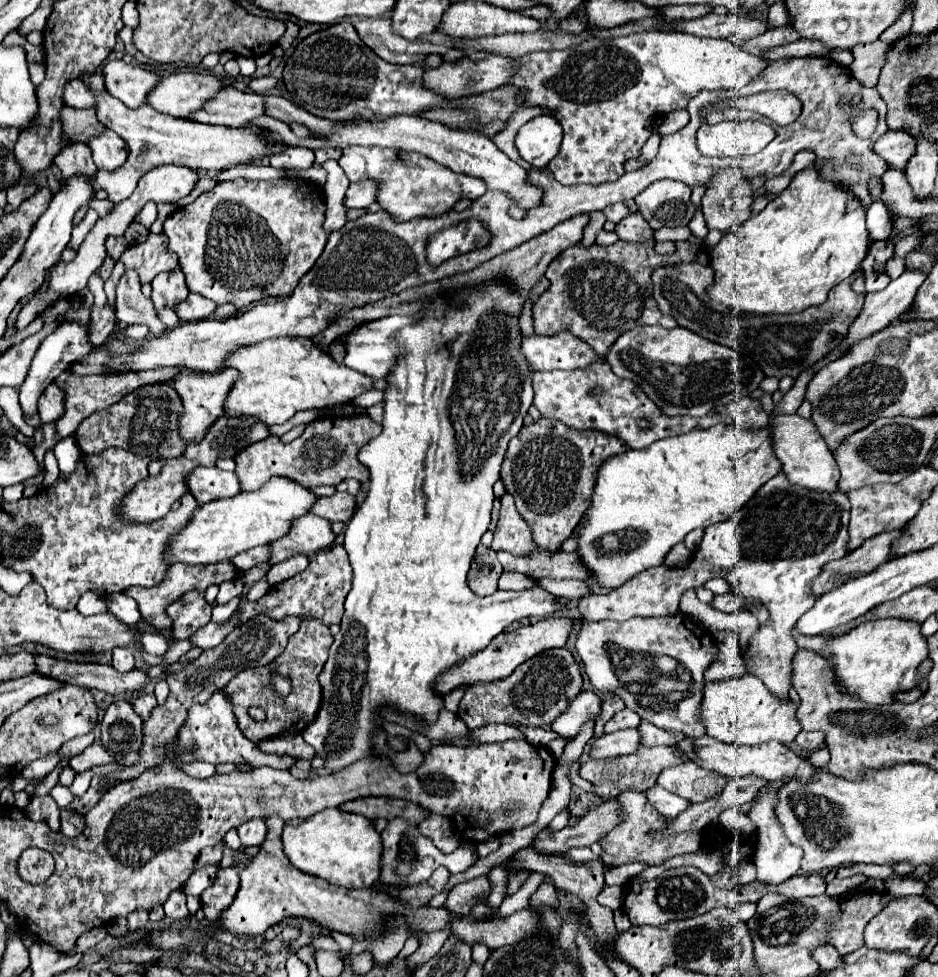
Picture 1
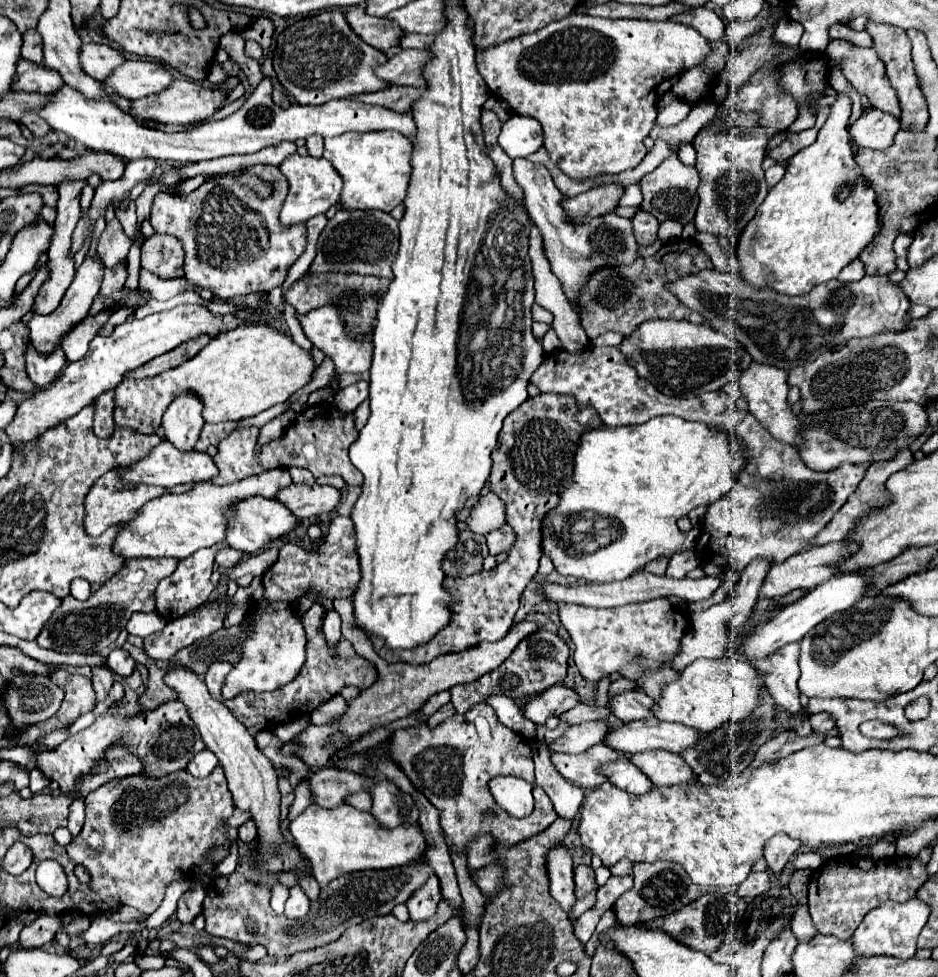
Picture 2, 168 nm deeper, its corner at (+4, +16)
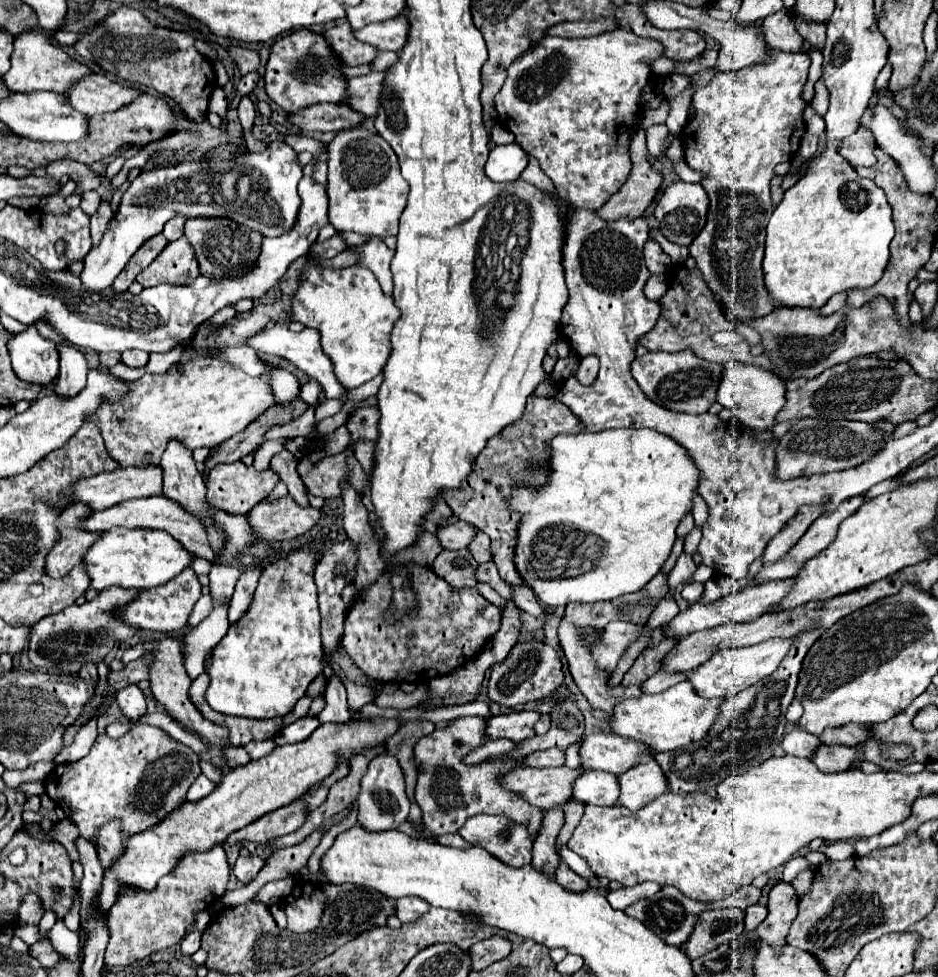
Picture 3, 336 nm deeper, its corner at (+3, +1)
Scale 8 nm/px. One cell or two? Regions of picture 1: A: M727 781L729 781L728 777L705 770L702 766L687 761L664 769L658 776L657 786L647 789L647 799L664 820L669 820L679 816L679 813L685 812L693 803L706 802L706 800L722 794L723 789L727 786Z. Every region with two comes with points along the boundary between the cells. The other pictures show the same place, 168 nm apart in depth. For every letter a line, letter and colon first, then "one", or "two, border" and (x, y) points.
A: two, border (657, 785), (675, 794), (693, 802)

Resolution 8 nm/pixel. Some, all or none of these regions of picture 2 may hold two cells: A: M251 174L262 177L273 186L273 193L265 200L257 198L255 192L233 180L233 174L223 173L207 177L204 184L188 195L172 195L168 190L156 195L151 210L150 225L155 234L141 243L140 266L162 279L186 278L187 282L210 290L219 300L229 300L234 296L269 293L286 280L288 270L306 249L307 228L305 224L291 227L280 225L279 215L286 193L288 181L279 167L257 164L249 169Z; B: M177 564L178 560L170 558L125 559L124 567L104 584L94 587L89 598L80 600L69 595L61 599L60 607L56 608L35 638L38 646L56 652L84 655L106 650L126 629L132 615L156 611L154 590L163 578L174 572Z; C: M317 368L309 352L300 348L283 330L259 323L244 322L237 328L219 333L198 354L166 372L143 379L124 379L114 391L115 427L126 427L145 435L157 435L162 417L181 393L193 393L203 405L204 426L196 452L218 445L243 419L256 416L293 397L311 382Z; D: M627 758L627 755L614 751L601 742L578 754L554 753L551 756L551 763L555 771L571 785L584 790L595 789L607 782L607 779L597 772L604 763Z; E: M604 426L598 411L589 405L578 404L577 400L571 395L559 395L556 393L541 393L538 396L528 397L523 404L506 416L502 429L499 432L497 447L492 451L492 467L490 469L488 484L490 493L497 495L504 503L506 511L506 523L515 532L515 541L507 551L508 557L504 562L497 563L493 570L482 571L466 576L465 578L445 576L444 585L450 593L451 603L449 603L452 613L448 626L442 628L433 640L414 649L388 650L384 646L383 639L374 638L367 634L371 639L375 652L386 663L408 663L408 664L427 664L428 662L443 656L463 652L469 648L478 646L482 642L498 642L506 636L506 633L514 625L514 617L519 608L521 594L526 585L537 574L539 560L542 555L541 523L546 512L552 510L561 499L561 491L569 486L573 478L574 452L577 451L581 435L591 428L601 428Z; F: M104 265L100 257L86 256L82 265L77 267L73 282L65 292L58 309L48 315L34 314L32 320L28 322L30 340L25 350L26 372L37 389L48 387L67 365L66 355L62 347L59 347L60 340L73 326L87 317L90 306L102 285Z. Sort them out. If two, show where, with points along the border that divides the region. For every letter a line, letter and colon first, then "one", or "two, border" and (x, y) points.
A: two, border (155, 233), (169, 233), (182, 245), (184, 252), (182, 270), (184, 276)
B: one
C: two, border (239, 421), (221, 422), (204, 423)
D: one
E: one
F: two, border (30, 339), (32, 344), (42, 352), (48, 352), (55, 346), (58, 347)

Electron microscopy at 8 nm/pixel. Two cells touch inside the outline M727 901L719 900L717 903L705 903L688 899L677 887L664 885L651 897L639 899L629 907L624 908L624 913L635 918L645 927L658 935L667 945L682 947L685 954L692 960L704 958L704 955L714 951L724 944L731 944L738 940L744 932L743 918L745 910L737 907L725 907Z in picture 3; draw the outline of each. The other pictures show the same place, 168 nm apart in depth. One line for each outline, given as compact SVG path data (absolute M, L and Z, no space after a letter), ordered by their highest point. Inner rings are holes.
M664 885L660 891L657 891L651 897L639 899L639 901L624 908L624 913L630 915L631 918L641 921L645 927L651 929L667 945L682 947L683 943L691 935L695 922L697 922L701 912L709 909L717 909L717 907L725 907L725 905L729 905L729 903L724 900L719 900L717 903L694 901L694 899L688 899L687 896L683 895L677 887Z
M737 907L701 912L691 935L683 943L683 951L692 960L700 959L717 947L738 940L744 932L744 916L745 910Z

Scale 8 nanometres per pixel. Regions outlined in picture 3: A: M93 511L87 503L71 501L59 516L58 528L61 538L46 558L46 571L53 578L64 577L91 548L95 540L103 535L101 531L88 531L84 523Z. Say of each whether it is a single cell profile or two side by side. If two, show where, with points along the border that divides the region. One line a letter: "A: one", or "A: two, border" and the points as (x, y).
A: one

